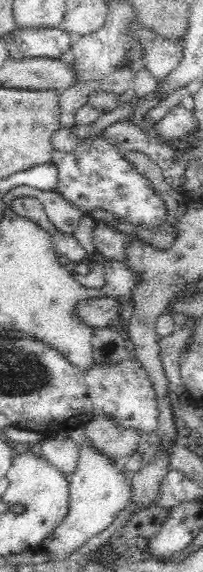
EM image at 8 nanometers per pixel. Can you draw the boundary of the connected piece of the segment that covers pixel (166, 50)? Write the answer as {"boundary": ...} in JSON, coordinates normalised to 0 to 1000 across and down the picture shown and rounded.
{"boundary":[[[788,59],[700,84],[714,121],[783,143],[818,140],[897,103],[901,77],[887,70],[837,70]]]}

